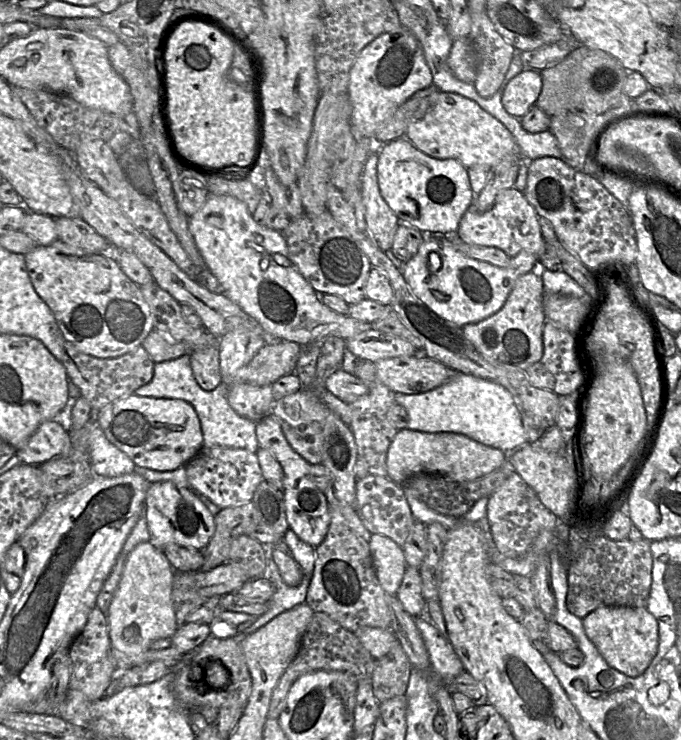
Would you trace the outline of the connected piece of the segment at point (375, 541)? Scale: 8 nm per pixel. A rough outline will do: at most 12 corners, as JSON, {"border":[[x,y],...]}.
{"border":[[372,534],[370,552],[385,592],[396,595],[408,566],[402,547]]}

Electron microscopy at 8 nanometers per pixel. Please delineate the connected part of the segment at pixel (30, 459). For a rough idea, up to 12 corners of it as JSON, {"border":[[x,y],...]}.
{"border":[[40,424],[16,455],[20,464],[41,465],[68,455],[66,429]]}

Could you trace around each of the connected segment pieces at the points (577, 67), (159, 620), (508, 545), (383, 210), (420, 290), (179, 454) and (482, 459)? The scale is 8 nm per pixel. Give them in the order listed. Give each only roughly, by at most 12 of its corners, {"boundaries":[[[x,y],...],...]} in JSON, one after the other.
{"boundaries":[[[581,44],[540,71],[535,106],[562,160],[594,178],[627,73]],[[149,541],[128,554],[106,615],[113,650],[175,634],[175,573]],[[516,472],[488,497],[497,550],[523,555],[559,519]],[[375,152],[367,156],[361,196],[370,236],[385,252],[399,219],[380,193]],[[424,233],[399,268],[412,293],[463,327],[496,313],[537,257],[508,267]],[[138,396],[96,419],[138,467],[172,471],[203,448],[182,399]],[[398,430],[387,477],[471,481],[503,451],[465,435]]]}

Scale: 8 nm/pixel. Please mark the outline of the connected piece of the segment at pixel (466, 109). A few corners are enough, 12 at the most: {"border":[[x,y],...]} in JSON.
{"border":[[435,91],[406,138],[465,168],[521,156],[476,102]]}

